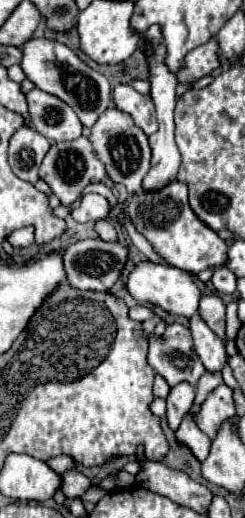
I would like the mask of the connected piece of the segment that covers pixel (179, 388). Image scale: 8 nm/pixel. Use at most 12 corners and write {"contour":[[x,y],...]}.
{"contour":[[178,383],[168,395],[168,423],[178,423],[194,403],[196,387]]}

